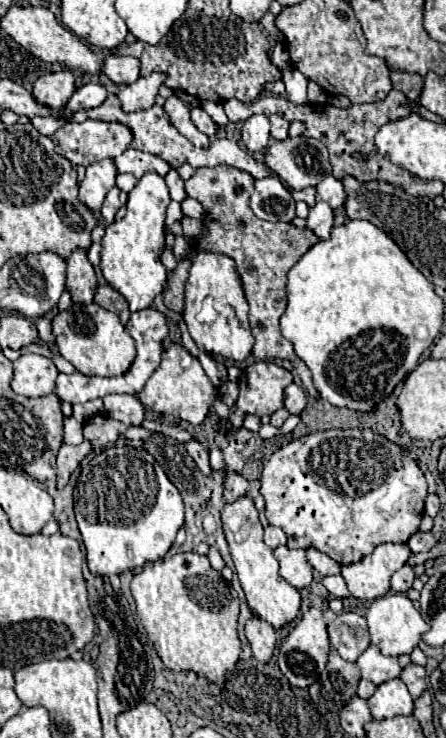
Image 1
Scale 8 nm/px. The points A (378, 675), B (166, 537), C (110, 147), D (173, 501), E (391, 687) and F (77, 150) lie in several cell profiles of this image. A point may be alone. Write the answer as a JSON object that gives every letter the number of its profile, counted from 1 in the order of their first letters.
{"A":1,"B":2,"C":3,"D":2,"E":4,"F":3}

